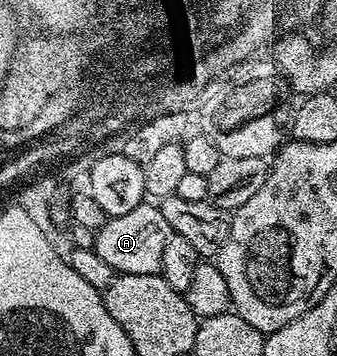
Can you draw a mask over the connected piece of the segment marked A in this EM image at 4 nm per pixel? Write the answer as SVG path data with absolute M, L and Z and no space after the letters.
M144 200L132 212L124 212L124 216L107 217L105 224L94 235L94 251L118 274L157 274L162 269L164 247L170 239L170 225L164 220L161 205Z

